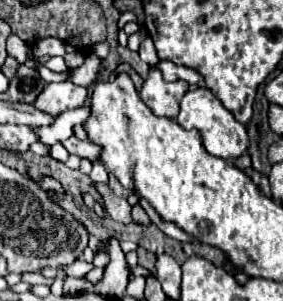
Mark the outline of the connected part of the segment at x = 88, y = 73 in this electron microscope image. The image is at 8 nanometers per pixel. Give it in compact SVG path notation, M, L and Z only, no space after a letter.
M87 54L85 56L85 64L79 68L69 70L69 80L77 86L91 86L97 80L99 74L99 58L95 54Z

